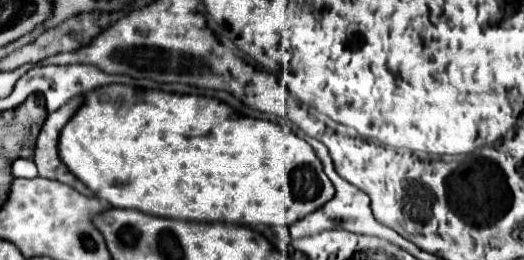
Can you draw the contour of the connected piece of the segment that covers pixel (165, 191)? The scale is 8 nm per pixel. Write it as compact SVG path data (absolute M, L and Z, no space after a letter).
M106 85L96 89L94 93L88 93L84 99L84 105L76 111L76 115L66 123L60 135L58 143L58 155L62 163L68 167L68 171L78 177L90 191L94 191L96 197L108 201L112 207L120 209L138 209L142 213L150 213L156 217L170 217L170 219L184 219L184 221L202 221L202 223L240 223L240 225L292 225L298 219L310 215L312 211L320 209L324 203L328 203L334 195L334 185L322 171L322 163L316 157L314 149L300 137L296 137L288 127L282 127L274 121L264 119L252 119L240 115L230 105L214 99L214 97L202 97L202 95L180 95L180 93L166 93L166 91L154 91L154 89L136 89L130 85Z

